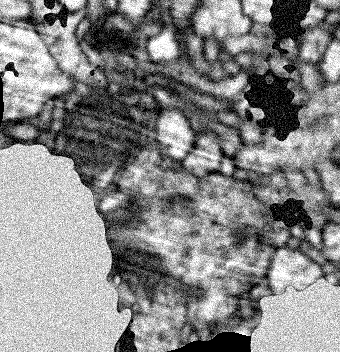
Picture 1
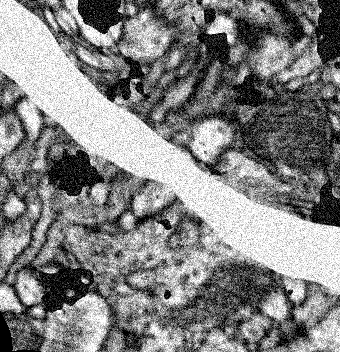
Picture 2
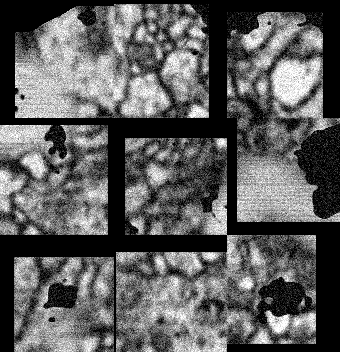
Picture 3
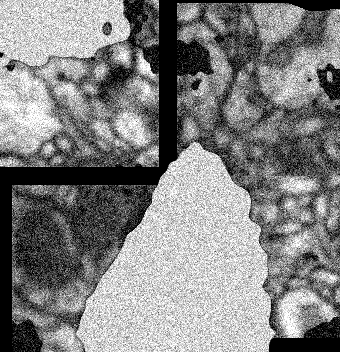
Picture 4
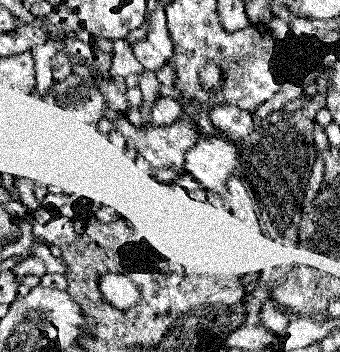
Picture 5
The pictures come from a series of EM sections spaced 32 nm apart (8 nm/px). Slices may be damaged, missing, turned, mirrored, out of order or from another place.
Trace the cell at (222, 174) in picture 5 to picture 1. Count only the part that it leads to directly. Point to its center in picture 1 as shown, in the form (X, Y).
(176, 137)

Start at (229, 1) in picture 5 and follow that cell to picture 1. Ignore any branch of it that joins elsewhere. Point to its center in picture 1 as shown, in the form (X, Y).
(133, 5)

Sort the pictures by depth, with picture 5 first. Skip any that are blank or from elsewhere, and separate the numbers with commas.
5, 4, 2, 3, 1

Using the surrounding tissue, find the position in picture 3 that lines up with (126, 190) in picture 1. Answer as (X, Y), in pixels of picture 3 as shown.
(232, 271)

